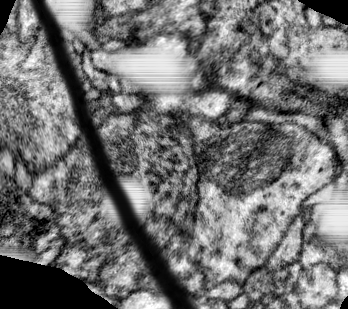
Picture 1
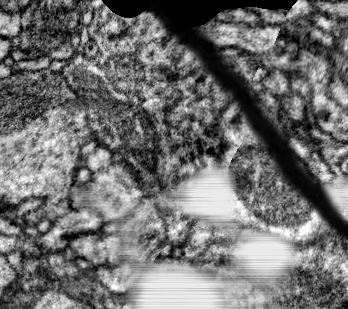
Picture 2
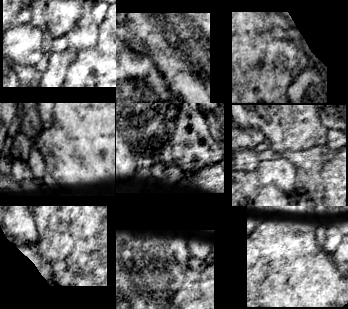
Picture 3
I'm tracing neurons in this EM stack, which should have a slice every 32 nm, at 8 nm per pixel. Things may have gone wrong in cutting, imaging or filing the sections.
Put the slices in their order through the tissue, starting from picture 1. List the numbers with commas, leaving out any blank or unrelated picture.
1, 3, 2

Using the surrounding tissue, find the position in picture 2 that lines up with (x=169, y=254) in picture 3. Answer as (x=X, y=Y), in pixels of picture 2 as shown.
(x=113, y=129)

